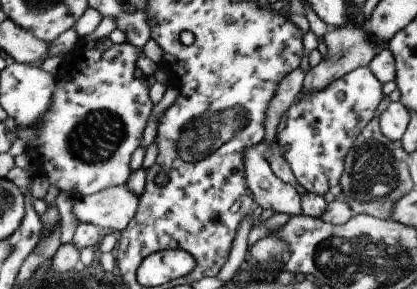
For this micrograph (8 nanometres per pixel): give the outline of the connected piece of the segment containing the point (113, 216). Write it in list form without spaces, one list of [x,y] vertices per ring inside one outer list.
[[[128,184],[118,185],[83,198],[80,196],[75,197],[72,212],[80,223],[92,223],[100,228],[110,228],[110,230],[118,230],[122,233],[137,215],[140,199],[141,197],[133,193]]]

